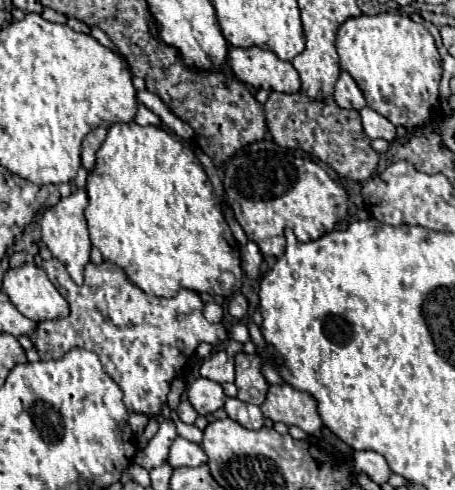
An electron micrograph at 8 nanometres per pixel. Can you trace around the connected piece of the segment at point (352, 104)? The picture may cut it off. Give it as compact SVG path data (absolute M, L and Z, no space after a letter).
M340 72L340 78L334 88L334 100L340 108L360 110L366 106L366 100L364 100L360 88L356 86L356 82L352 80L352 76L348 72Z

